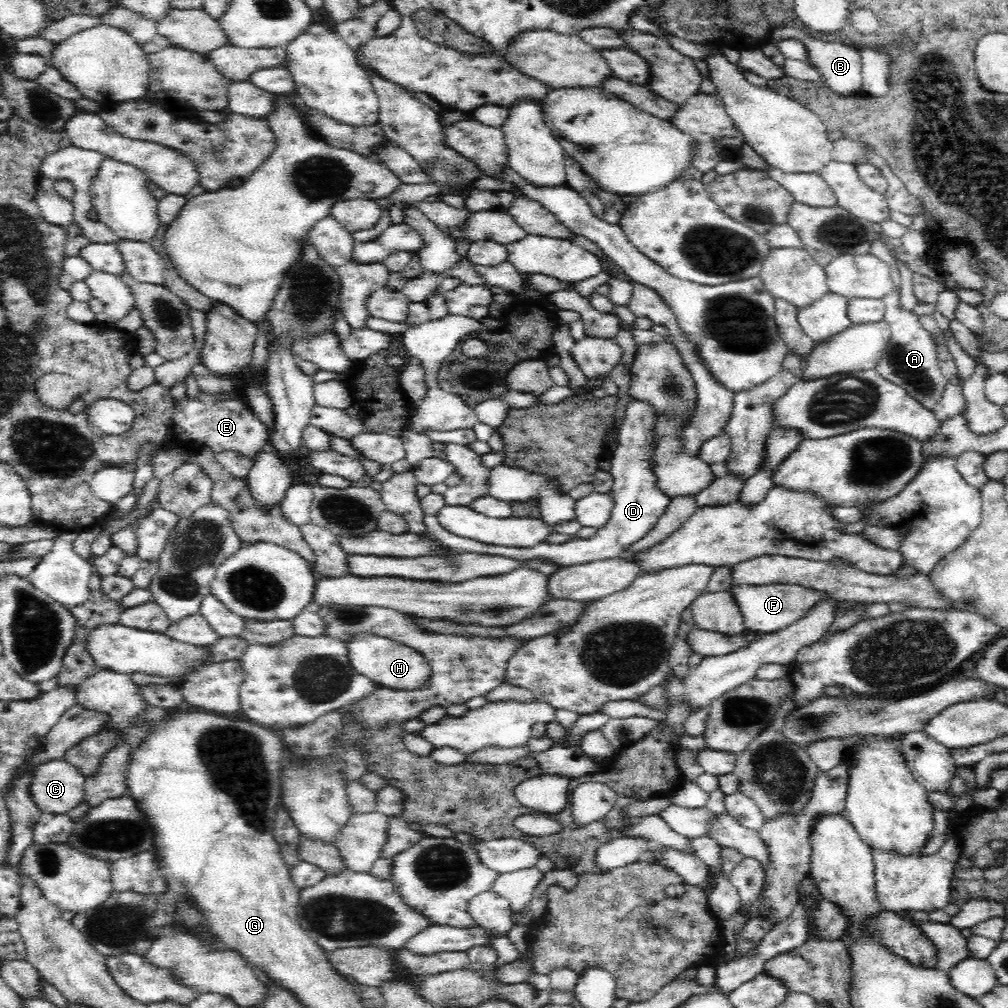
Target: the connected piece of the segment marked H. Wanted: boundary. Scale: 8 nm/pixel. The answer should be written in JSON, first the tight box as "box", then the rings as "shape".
{"box":[348,636,434,693],"shape":[[[362,636],[348,642],[350,662],[362,676],[367,676],[383,688],[390,691],[420,693],[433,685],[434,669],[432,663],[416,649],[398,642],[377,636]]]}

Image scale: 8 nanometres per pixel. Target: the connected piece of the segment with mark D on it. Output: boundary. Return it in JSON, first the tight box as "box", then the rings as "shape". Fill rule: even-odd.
{"box":[424,397,671,569],"shape":[[[630,397],[626,404],[625,416],[619,428],[618,448],[612,456],[612,472],[614,485],[610,494],[613,507],[611,515],[606,524],[595,531],[595,535],[588,540],[572,540],[568,544],[538,544],[534,548],[512,548],[486,544],[472,538],[456,536],[452,532],[444,530],[437,522],[437,517],[424,516],[426,525],[434,531],[434,535],[442,543],[454,549],[462,549],[464,552],[476,552],[477,554],[492,556],[500,555],[504,558],[511,558],[521,566],[528,564],[549,564],[558,569],[578,564],[590,564],[600,560],[626,559],[626,552],[632,548],[632,544],[638,544],[650,534],[660,517],[666,512],[671,500],[656,489],[656,480],[649,471],[647,463],[647,446],[651,439],[651,424],[656,416],[656,405],[652,401],[642,398]]]}

